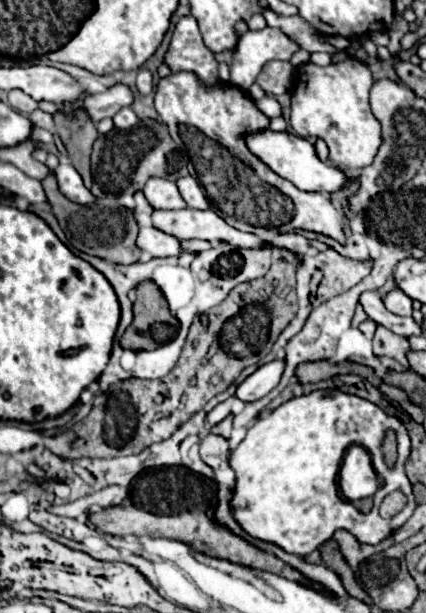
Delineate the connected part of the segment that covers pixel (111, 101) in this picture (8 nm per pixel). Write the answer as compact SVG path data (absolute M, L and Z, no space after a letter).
M114 84L104 92L88 94L84 100L84 108L94 122L100 122L102 118L114 116L120 108L130 106L132 102L134 102L132 90L126 84Z

